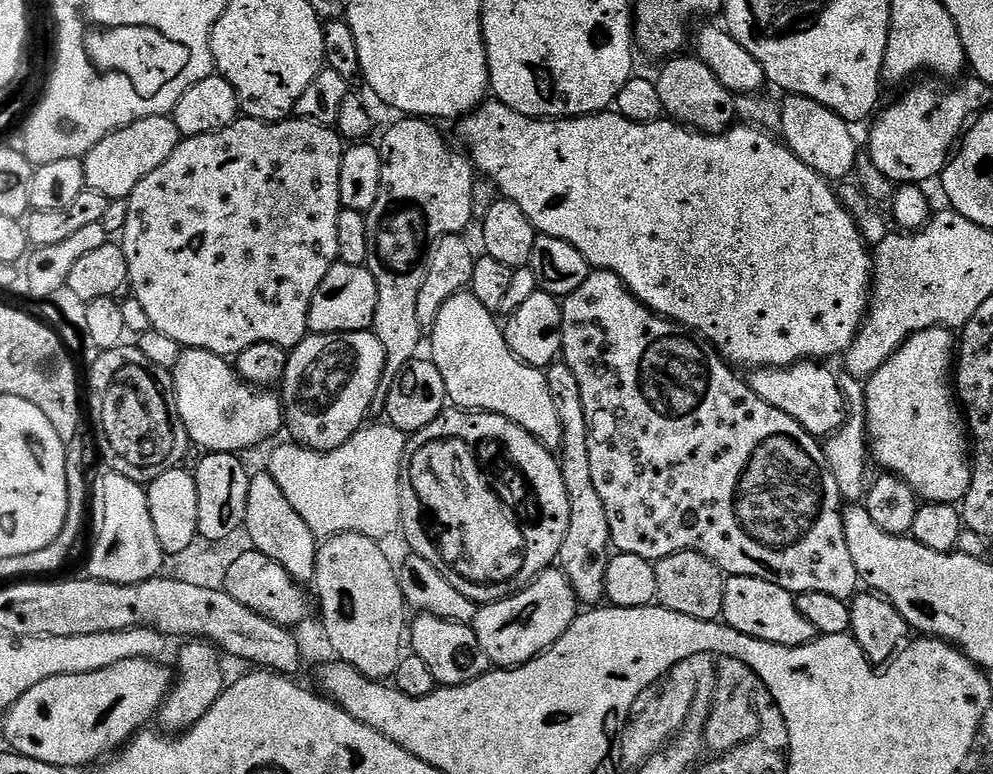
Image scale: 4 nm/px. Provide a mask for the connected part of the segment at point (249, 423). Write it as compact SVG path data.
M186 348L181 351L176 365L171 368L172 388L176 391L178 414L186 426L186 434L193 445L205 453L230 452L244 454L247 448L256 448L263 440L276 436L285 427L284 405L277 393L272 390L254 390L253 385L241 380L235 367L225 357L210 350Z

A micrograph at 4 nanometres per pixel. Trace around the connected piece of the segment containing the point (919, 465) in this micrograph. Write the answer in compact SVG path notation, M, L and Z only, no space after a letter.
M931 328L930 330L922 330L912 335L894 355L887 360L873 376L869 376L866 381L864 393L868 401L866 402L866 410L868 411L868 438L870 441L870 456L873 461L876 460L881 464L885 473L893 476L899 476L900 479L915 490L917 497L921 501L930 504L954 504L959 505L968 487L972 481L972 461L970 459L970 433L966 427L966 417L962 411L961 405L958 403L958 397L954 391L954 353L958 348L958 340L949 329Z

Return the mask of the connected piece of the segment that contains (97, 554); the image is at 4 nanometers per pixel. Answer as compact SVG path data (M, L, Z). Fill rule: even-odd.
M111 470L100 475L90 488L90 520L96 523L96 541L88 556L87 575L93 580L115 584L140 584L161 575L166 553L150 522L148 494L143 483Z

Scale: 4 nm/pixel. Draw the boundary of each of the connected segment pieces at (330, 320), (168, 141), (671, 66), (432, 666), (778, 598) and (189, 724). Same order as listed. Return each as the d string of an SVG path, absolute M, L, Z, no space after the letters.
M337 263L322 278L322 286L314 290L308 315L309 333L325 336L343 332L366 332L374 322L374 310L378 310L378 286L374 274L367 266L359 268L349 264Z
M171 115L142 118L130 126L118 128L102 138L102 142L98 142L98 146L91 148L83 157L86 185L108 200L127 200L134 186L138 186L146 174L154 174L154 170L158 170L158 166L174 154L181 139Z
M692 54L684 55L669 59L665 63L668 65L661 70L660 77L655 77L654 80L665 113L693 130L703 130L709 134L733 127L737 119L736 96L726 86L722 86L722 82L718 82L710 66L706 66L703 60Z
M420 614L410 624L410 648L426 667L434 674L437 685L442 688L462 686L471 680L477 680L490 671L486 658L486 650L482 650L482 642L478 642L478 634L471 624L455 624L453 620L443 620L437 616Z
M728 576L724 581L722 606L724 607L723 623L762 642L797 648L803 644L811 644L818 636L815 626L811 625L798 610L796 596L787 592L782 586L774 582L766 582L762 578Z
M193 639L181 644L184 645L176 656L172 687L168 689L168 695L165 696L158 713L159 731L164 734L183 734L193 728L204 717L206 710L210 710L210 706L218 702L226 687L224 668L220 665L222 656L215 644L210 644L207 640Z

